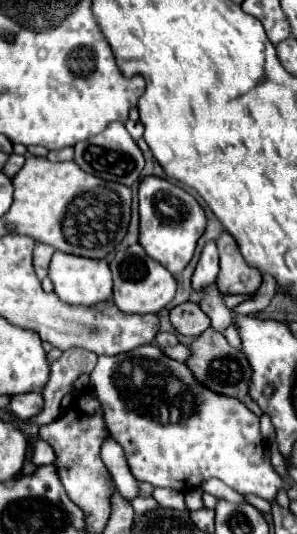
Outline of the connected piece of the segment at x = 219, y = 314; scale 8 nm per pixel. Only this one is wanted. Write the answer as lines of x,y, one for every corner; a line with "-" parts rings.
216,285
204,291
206,291
206,297
200,303
200,309
210,317
210,327
218,333
224,333
226,327
232,323
232,311
224,305
224,301
220,301
220,293

